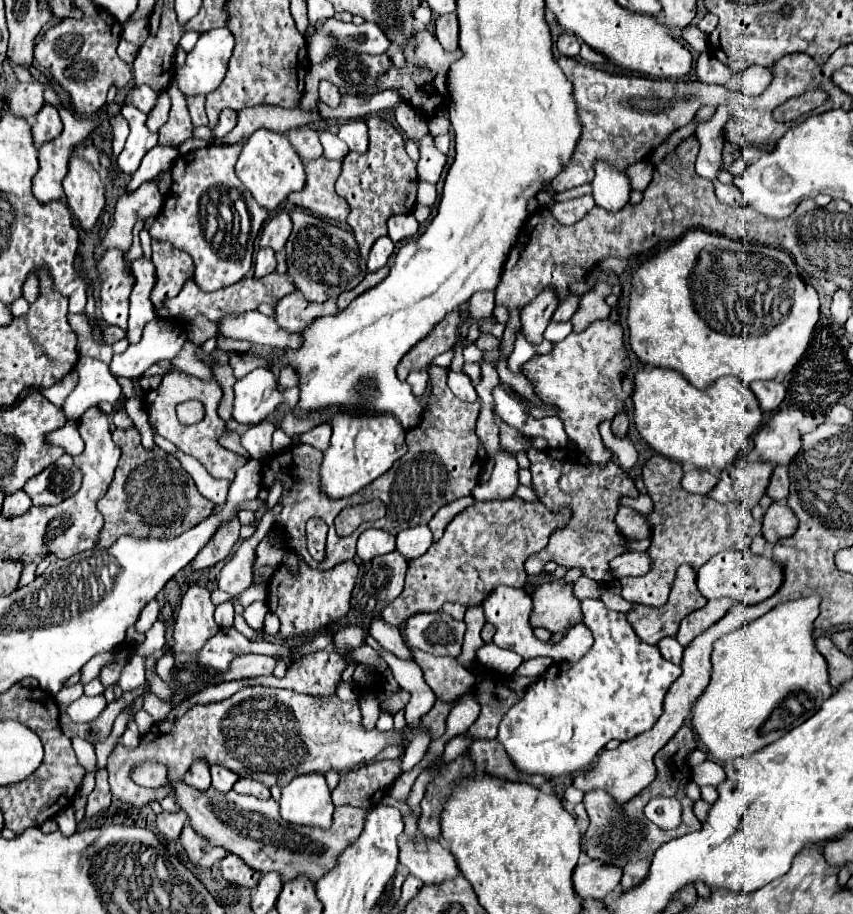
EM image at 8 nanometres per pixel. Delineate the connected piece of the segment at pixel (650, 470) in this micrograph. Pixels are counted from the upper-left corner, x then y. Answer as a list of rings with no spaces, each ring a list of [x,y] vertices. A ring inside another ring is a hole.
[[[654,455],[642,467],[642,479],[644,479],[644,485],[648,489],[648,495],[654,501],[654,513],[648,515],[648,523],[652,525],[652,547],[648,549],[648,555],[652,557],[652,571],[646,573],[644,577],[620,579],[620,585],[622,585],[622,593],[620,595],[628,603],[638,603],[638,605],[646,605],[646,607],[662,607],[666,603],[666,599],[668,599],[674,575],[676,575],[676,571],[678,571],[678,567],[682,563],[690,563],[694,569],[698,569],[698,567],[702,567],[702,563],[706,563],[710,557],[714,557],[716,553],[720,553],[724,549],[746,549],[750,545],[750,539],[756,533],[760,533],[758,531],[760,527],[752,529],[758,523],[754,523],[750,511],[742,503],[724,505],[724,503],[718,503],[718,501],[714,501],[710,497],[692,495],[692,493],[684,491],[682,485],[680,485],[680,479],[682,479],[680,463],[674,463],[674,461],[666,459],[666,457]]]

